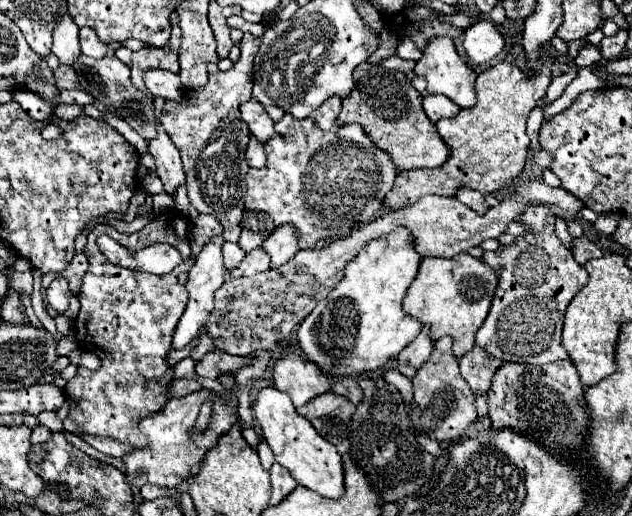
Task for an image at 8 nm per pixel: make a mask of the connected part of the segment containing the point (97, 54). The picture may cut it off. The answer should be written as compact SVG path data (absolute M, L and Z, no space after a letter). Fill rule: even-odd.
M89 27L81 29L81 33L79 33L79 45L81 45L81 53L83 55L95 57L95 59L101 59L107 53L107 45L101 43L99 37L95 35L95 31L89 29Z

